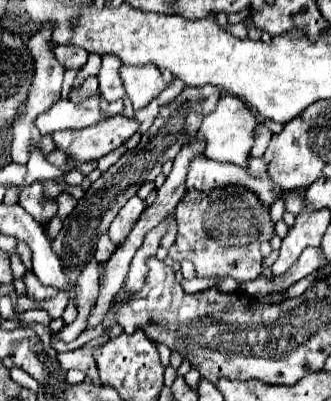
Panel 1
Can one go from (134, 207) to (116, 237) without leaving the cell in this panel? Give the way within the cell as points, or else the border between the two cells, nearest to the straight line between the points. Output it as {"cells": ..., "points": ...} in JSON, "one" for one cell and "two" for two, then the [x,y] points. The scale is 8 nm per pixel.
{"cells":"one","points":[[125,221]]}

